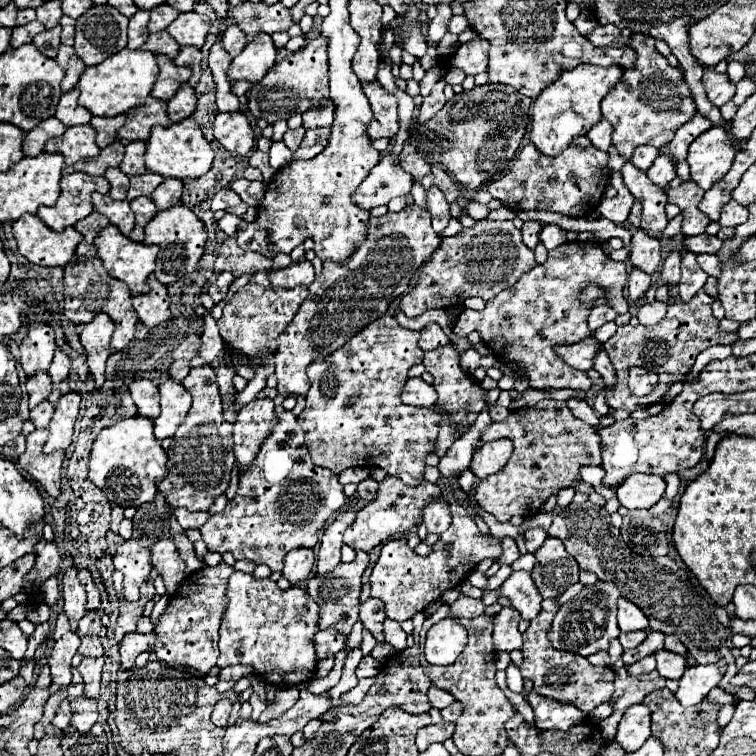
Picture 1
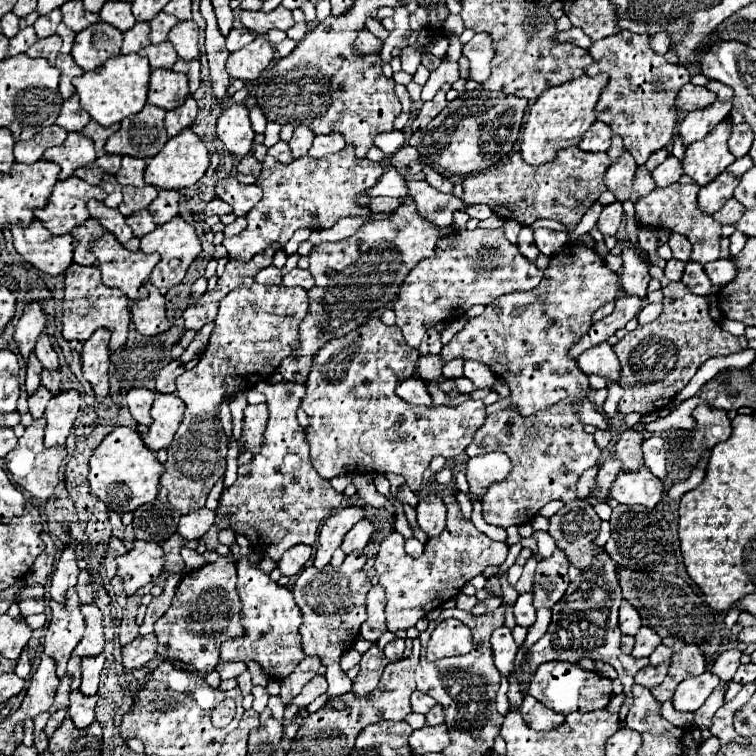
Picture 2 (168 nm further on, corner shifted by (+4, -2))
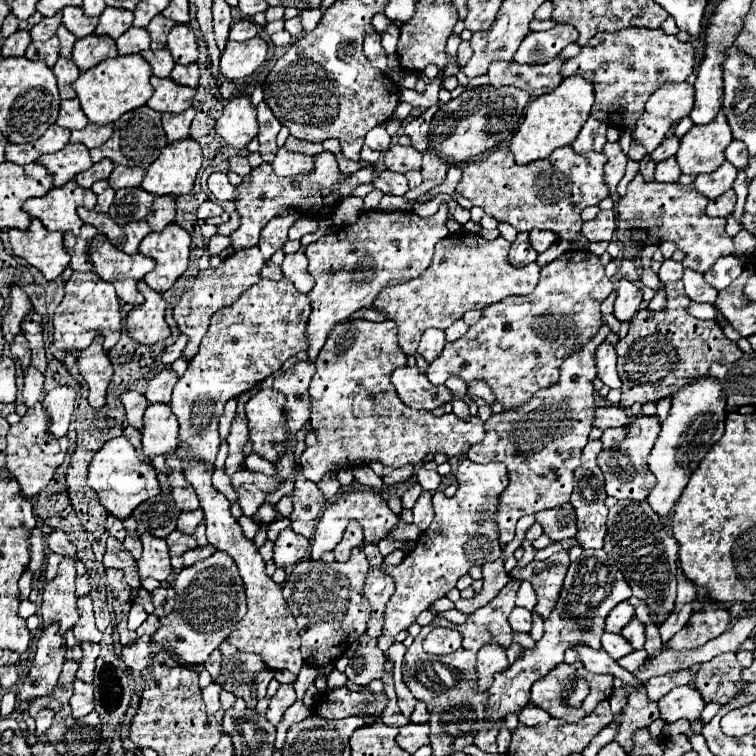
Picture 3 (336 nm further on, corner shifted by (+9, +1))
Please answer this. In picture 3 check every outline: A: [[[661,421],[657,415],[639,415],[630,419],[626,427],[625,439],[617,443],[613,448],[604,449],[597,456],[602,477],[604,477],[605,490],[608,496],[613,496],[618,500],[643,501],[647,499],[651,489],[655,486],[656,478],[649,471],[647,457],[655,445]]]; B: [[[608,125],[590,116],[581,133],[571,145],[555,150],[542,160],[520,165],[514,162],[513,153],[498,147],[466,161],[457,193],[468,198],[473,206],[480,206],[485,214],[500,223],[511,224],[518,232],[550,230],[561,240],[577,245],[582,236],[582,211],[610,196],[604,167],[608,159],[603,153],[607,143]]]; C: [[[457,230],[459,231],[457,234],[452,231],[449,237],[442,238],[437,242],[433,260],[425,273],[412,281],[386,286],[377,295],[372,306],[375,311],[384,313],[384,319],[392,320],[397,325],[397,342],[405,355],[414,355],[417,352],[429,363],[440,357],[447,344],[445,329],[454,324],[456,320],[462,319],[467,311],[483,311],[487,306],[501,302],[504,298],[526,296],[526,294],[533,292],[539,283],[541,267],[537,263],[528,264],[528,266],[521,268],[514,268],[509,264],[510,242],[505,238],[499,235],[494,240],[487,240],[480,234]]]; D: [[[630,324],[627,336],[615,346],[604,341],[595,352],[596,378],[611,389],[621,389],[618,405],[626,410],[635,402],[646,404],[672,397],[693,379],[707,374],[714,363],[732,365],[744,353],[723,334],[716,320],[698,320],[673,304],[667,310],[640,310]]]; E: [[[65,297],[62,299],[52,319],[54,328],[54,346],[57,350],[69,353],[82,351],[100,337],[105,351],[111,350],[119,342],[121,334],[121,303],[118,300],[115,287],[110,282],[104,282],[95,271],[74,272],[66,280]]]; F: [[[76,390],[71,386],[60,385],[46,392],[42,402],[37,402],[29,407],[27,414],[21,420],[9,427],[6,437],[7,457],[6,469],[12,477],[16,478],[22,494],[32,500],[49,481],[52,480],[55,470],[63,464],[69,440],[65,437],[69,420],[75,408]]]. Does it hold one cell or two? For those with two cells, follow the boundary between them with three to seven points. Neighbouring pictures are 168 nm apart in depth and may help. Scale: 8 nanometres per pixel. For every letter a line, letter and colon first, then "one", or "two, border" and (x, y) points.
A: one
B: two, border (571, 145), (579, 154), (589, 151), (601, 152)
C: two, border (444, 331), (436, 327), (429, 327), (420, 337), (417, 351)
D: two, border (614, 346), (617, 357), (615, 367), (620, 379), (620, 387)
E: one
F: two, border (42, 402), (49, 418), (48, 431), (54, 437), (64, 437)

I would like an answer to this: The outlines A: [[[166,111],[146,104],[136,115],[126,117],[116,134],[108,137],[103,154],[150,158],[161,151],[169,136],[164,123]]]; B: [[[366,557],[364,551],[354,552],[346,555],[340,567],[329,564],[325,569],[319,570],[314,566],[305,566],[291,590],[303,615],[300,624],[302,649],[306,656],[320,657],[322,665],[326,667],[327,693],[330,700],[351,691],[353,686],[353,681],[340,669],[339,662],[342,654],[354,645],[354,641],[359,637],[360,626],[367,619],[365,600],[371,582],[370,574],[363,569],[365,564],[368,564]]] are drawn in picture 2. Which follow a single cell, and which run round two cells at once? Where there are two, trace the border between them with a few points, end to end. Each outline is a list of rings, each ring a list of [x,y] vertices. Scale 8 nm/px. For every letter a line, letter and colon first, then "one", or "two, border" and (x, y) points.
A: one
B: one

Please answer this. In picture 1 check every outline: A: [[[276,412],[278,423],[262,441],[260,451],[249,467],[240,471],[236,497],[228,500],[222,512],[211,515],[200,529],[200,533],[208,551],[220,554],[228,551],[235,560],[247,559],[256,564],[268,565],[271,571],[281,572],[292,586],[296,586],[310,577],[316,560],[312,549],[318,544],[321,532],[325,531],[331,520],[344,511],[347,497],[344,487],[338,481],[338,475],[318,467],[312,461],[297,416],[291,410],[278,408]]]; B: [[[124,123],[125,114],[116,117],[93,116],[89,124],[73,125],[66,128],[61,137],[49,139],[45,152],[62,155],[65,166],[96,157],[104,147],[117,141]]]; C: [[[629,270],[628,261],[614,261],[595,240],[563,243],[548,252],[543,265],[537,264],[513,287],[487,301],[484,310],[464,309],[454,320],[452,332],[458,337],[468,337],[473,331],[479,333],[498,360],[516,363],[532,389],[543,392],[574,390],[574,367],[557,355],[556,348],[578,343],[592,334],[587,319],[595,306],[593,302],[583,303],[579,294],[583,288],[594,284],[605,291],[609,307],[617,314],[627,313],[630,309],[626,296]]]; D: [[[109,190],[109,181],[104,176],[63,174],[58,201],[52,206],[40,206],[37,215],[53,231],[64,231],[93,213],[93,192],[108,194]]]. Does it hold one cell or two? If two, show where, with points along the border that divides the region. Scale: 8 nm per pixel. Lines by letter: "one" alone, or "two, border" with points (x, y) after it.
A: two, border (311, 549), (299, 547), (290, 550), (284, 556), (281, 572)
B: two, border (88, 124), (95, 130), (94, 140), (101, 149)
C: one
D: one

